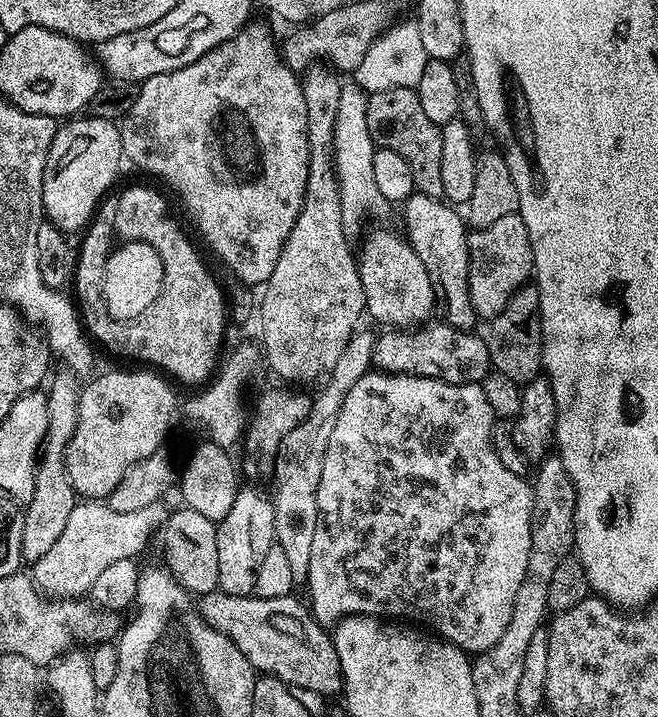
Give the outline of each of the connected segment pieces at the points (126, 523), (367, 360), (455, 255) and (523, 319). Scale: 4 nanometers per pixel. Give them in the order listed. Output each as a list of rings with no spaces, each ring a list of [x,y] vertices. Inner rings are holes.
[[[78,502],[66,521],[62,535],[43,558],[31,565],[30,575],[45,597],[58,600],[84,598],[89,595],[102,570],[113,562],[122,562],[138,556],[148,535],[159,529],[166,519],[166,508],[157,502],[142,506],[142,510],[119,512],[104,502]]]
[[[364,328],[359,329],[349,340],[340,355],[331,376],[321,385],[318,394],[312,398],[309,413],[294,427],[294,430],[282,438],[274,457],[276,470],[276,489],[270,495],[274,506],[275,543],[286,550],[286,558],[294,578],[298,582],[307,581],[308,563],[310,562],[310,546],[314,546],[314,530],[320,523],[318,514],[318,484],[321,482],[326,449],[338,420],[338,412],[346,394],[358,379],[365,376],[373,367],[373,350],[376,346],[375,333]]]
[[[415,191],[409,200],[402,205],[404,211],[403,235],[411,244],[414,254],[422,258],[422,266],[426,266],[426,274],[430,274],[430,282],[434,286],[436,307],[443,323],[455,328],[475,329],[478,317],[470,302],[468,289],[468,234],[466,220],[460,216],[453,205],[435,196],[427,196]]]
[[[529,282],[521,286],[514,298],[506,302],[506,310],[502,310],[502,314],[490,321],[487,328],[488,357],[498,374],[506,374],[510,382],[521,386],[541,375],[544,351],[540,337],[540,303],[535,283]]]

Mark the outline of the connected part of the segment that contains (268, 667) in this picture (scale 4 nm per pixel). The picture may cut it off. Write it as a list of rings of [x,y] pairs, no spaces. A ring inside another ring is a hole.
[[[217,590],[199,597],[198,611],[203,623],[212,626],[216,632],[221,632],[232,646],[240,651],[240,655],[248,659],[249,669],[256,671],[257,668],[257,673],[277,676],[289,689],[299,690],[301,693],[321,692],[324,696],[330,695],[331,692],[339,693],[342,681],[338,666],[338,650],[334,646],[329,629],[313,618],[303,599],[296,599],[295,595],[282,598],[262,598],[255,594],[235,596]]]

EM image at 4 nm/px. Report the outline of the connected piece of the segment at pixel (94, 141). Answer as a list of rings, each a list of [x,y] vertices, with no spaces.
[[[88,114],[61,123],[50,146],[42,182],[47,223],[58,226],[66,234],[79,233],[87,228],[98,211],[98,205],[109,195],[108,187],[120,172],[120,160],[122,164],[120,129],[113,121]]]

